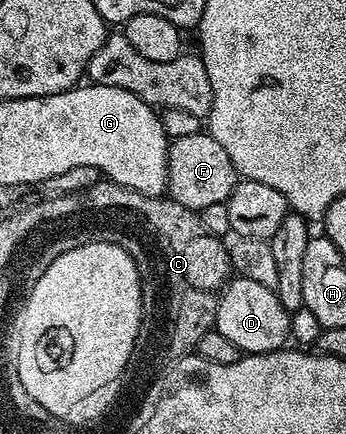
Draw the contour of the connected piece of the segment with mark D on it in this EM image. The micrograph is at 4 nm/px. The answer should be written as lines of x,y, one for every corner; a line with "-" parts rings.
237,276
227,281
219,296
215,312
214,325
243,354
267,354
273,350
283,349
290,338
291,311
280,304
277,293
264,284
256,284
256,280
248,280

